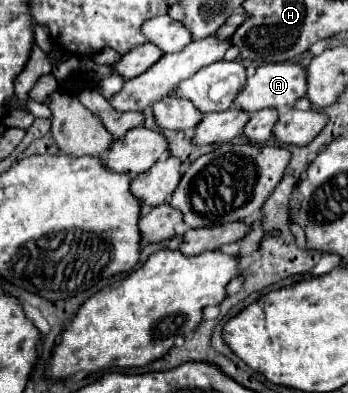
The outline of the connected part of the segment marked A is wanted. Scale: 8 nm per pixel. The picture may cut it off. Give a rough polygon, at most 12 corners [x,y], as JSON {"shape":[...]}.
{"shape":[[264,64],[236,104],[292,108],[308,90],[300,64]]}

